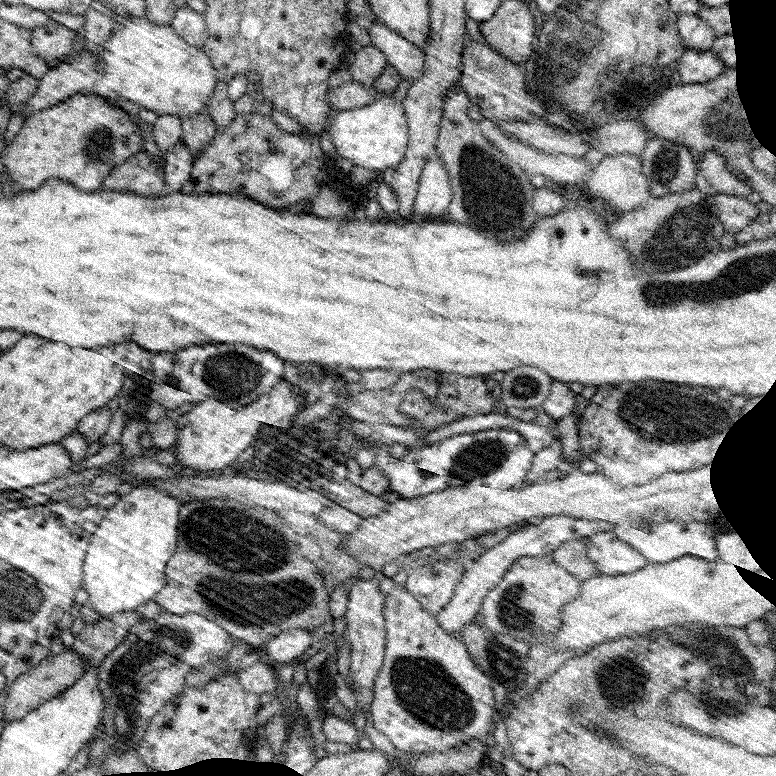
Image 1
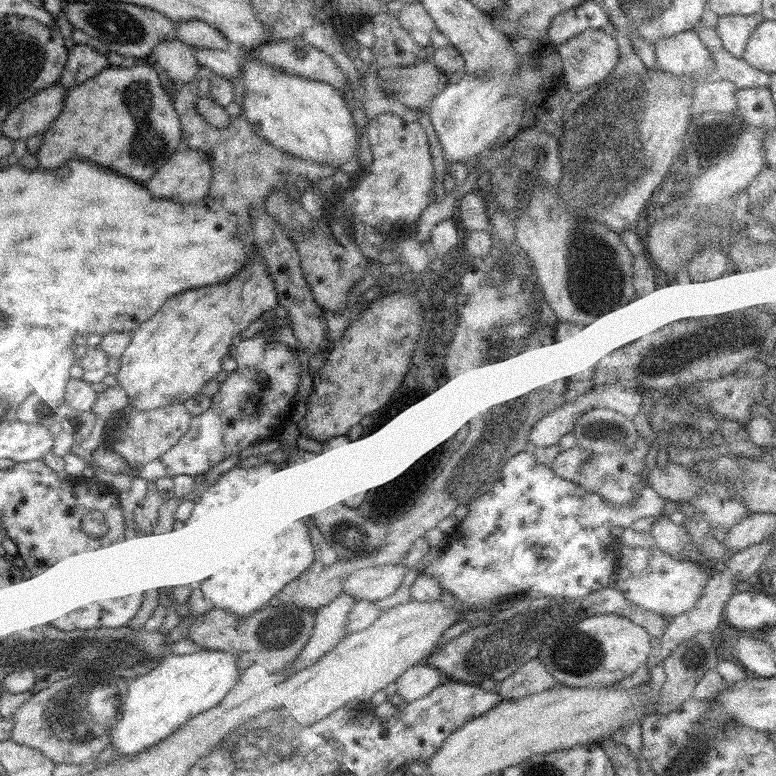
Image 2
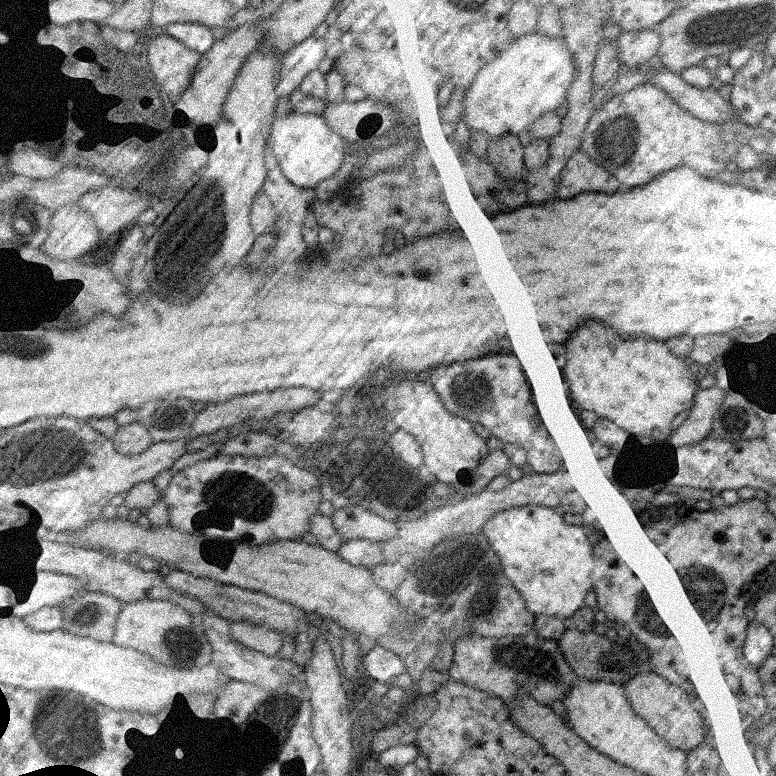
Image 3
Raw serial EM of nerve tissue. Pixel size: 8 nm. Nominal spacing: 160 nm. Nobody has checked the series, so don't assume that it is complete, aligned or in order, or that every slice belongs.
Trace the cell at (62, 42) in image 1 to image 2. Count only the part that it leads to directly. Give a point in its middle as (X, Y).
(181, 65)

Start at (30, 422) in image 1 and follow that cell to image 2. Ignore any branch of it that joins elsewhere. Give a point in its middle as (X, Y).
(171, 357)

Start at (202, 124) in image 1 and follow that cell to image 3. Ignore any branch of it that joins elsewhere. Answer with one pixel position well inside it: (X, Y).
(505, 153)

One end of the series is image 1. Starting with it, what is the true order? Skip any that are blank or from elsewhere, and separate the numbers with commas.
1, 3, 2

